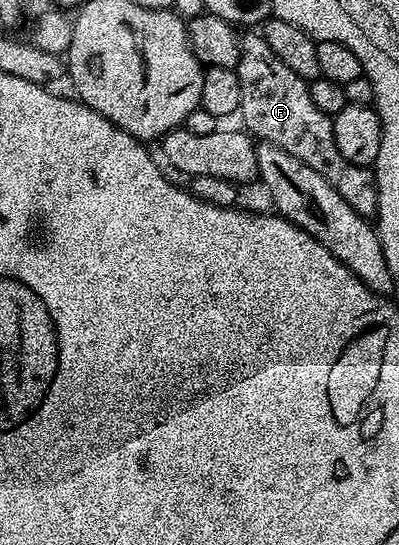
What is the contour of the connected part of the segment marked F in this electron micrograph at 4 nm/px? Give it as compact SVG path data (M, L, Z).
M260 32L242 33L240 39L241 55L235 69L239 76L239 88L241 89L239 118L245 121L244 129L254 139L275 144L283 148L283 152L291 152L295 160L303 160L307 168L315 168L315 172L319 172L319 176L323 176L323 180L327 180L331 188L335 188L335 192L339 192L339 196L343 196L343 200L347 200L347 204L351 204L351 208L359 212L359 216L372 219L376 215L379 204L379 192L373 179L373 171L368 166L353 166L347 160L343 160L343 152L339 152L339 147L335 145L335 128L332 117L319 112L319 108L315 108L315 103L311 101L309 83L295 76L295 72L291 72L291 68L287 68L287 64L283 64L283 60L279 60L279 56L271 52L267 40L263 40Z

